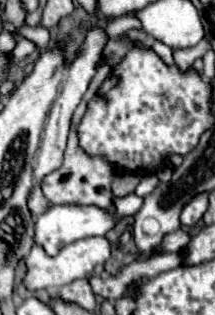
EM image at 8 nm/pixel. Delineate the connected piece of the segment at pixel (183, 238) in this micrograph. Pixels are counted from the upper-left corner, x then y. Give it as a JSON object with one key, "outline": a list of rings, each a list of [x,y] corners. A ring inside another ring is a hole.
{"outline":[[[177,230],[167,234],[167,238],[163,238],[163,242],[159,244],[159,252],[177,252],[181,248],[185,248],[189,244],[189,234],[185,230]]]}

